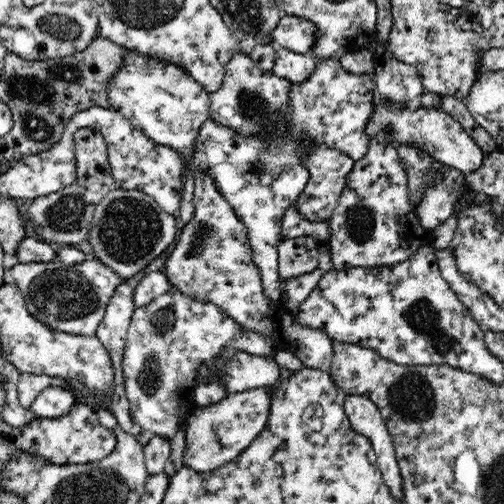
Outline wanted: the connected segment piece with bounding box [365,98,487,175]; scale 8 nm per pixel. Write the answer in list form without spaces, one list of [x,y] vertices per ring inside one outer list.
[[[376,98],[373,100],[373,105],[373,113],[365,126],[366,134],[372,140],[389,141],[389,145],[396,149],[402,144],[409,144],[410,146],[413,144],[413,146],[417,146],[429,154],[434,160],[452,167],[454,170],[462,171],[466,175],[480,168],[487,153],[448,113],[441,109],[434,109],[434,107],[422,107],[417,103],[397,105],[388,101],[379,101]]]

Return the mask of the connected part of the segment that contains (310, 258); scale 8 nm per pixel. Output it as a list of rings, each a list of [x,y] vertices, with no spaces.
[[[308,236],[282,239],[277,244],[278,275],[280,283],[297,278],[304,274],[311,274],[319,266],[318,244]]]

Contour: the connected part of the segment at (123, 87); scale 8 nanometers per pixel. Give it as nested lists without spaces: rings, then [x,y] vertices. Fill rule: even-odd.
[[[126,49],[126,60],[108,84],[109,108],[127,118],[132,126],[154,142],[174,149],[181,158],[192,156],[203,122],[210,119],[209,92],[184,69],[172,62]]]

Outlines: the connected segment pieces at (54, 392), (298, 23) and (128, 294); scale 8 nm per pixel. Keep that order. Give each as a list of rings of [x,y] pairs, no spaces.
[[[48,386],[32,402],[33,414],[38,418],[61,418],[76,405],[75,396],[59,386]]]
[[[282,15],[281,21],[271,32],[268,42],[286,48],[296,54],[312,52],[317,39],[317,28],[313,22],[290,15]]]
[[[124,281],[116,286],[106,308],[106,314],[96,329],[98,341],[110,353],[114,374],[122,376],[122,357],[128,338],[128,327],[134,314],[134,283]]]

